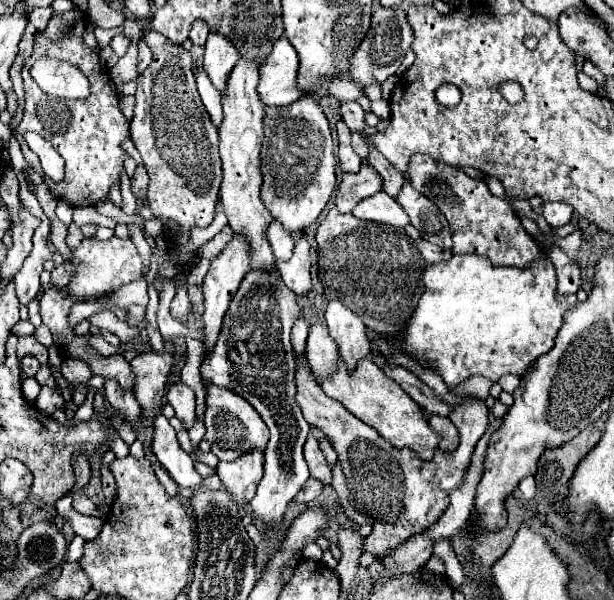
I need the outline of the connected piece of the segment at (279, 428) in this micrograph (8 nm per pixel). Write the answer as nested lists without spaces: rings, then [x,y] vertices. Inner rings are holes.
[[[247,272],[225,312],[219,340],[201,364],[201,374],[205,378],[245,398],[261,414],[271,432],[265,448],[265,474],[257,486],[257,494],[249,502],[253,518],[263,522],[263,540],[267,542],[261,574],[267,572],[267,562],[281,550],[285,540],[281,532],[285,508],[309,478],[309,468],[303,460],[303,444],[311,426],[305,422],[295,402],[295,352],[289,342],[291,326],[297,318],[299,306],[295,294],[285,288],[277,272]]]

